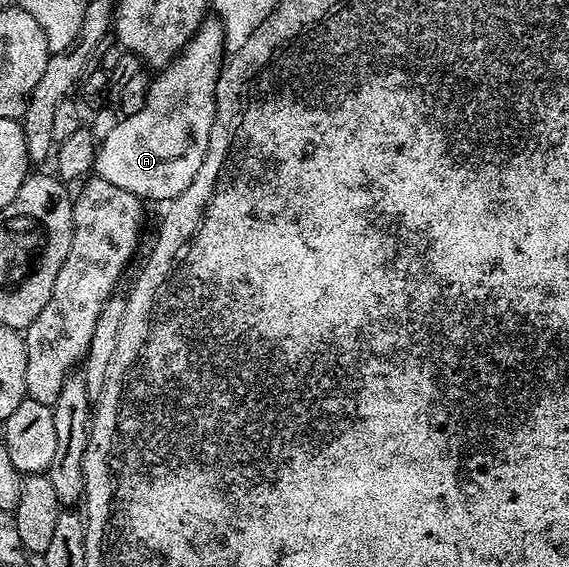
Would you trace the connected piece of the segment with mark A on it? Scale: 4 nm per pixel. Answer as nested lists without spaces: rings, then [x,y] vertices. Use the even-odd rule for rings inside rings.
[[[208,16],[200,24],[192,40],[188,40],[182,53],[153,75],[144,108],[140,108],[140,112],[135,114],[119,117],[116,128],[112,128],[112,132],[108,132],[108,136],[104,136],[98,142],[98,155],[94,157],[93,173],[108,180],[108,184],[116,184],[116,188],[124,188],[124,192],[132,192],[143,200],[151,198],[154,202],[169,204],[179,198],[184,188],[188,188],[188,184],[196,180],[200,164],[204,164],[216,116],[216,84],[226,57],[222,22],[216,16]]]

